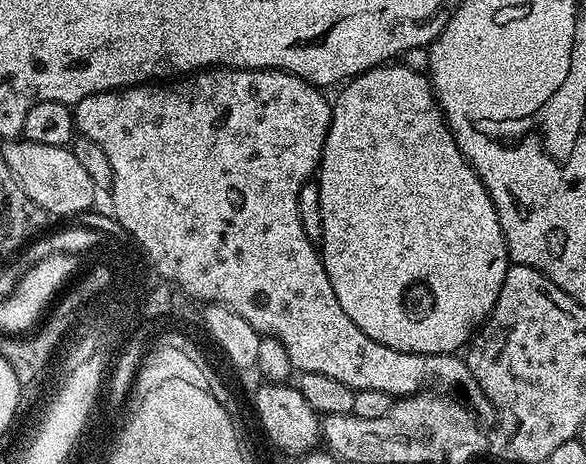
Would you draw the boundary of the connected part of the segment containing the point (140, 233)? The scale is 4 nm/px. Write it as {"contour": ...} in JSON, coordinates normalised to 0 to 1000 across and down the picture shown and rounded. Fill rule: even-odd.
{"contour":[[[367,144],[345,149],[328,166],[316,166],[307,175],[275,175],[266,183],[166,196],[131,220],[125,231],[125,261],[130,280],[143,297],[162,304],[162,313],[169,313],[176,330],[183,330],[183,347],[189,347],[193,455],[206,478],[205,496],[241,515],[241,526],[258,543],[258,563],[266,563],[268,578],[282,584],[285,597],[309,601],[309,612],[323,619],[323,627],[336,627],[336,636],[357,636],[357,644],[379,644],[447,724],[474,731],[483,752],[490,752],[490,769],[509,802],[551,804],[551,813],[585,821],[585,830],[592,830],[602,843],[647,838],[647,847],[660,847],[672,856],[710,851],[712,845],[737,836],[741,830],[753,838],[802,834],[799,866],[805,884],[823,905],[834,901],[840,905],[845,894],[841,875],[834,869],[833,856],[809,830],[804,804],[785,763],[703,765],[681,752],[667,752],[660,744],[647,744],[647,735],[633,735],[633,726],[626,726],[626,718],[619,718],[619,709],[613,709],[613,700],[606,700],[606,692],[599,692],[599,683],[585,675],[585,657],[578,657],[578,640],[572,640],[565,597],[558,597],[548,543],[527,517],[524,502],[517,502],[517,476],[510,476],[510,416],[517,399],[529,392],[543,366],[568,250],[563,216],[560,211],[555,216],[555,205],[556,198],[549,190],[534,188],[510,164],[488,153],[420,153],[410,144]]]}

